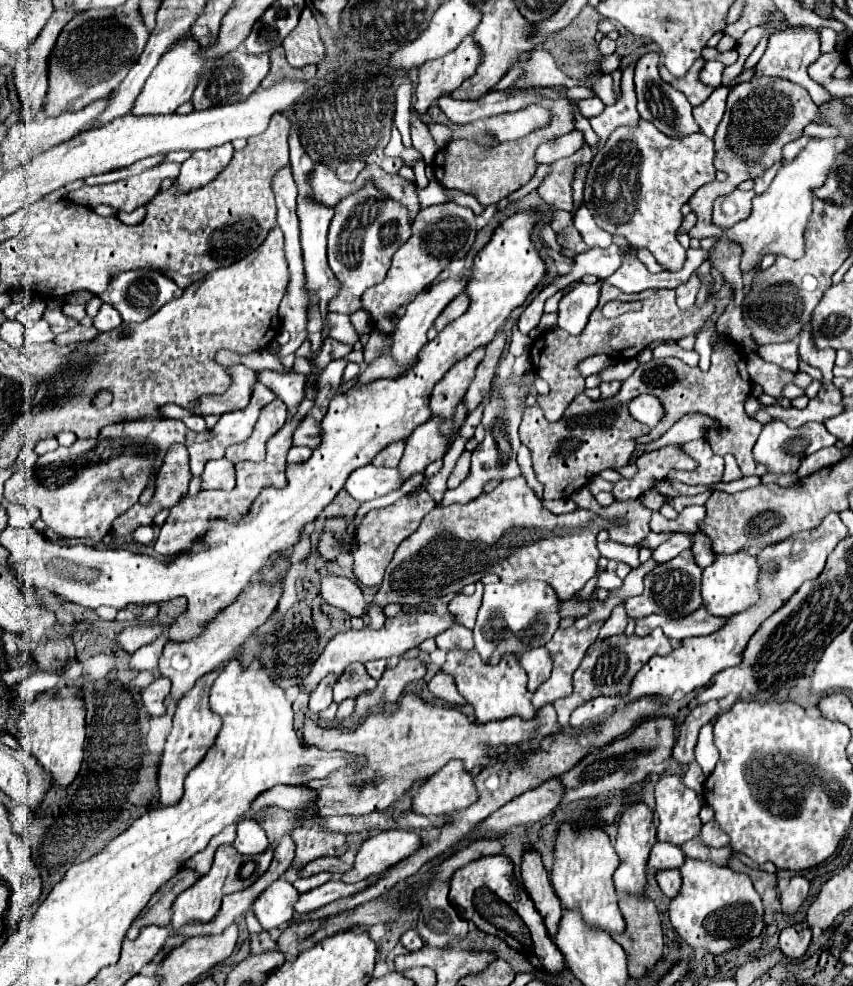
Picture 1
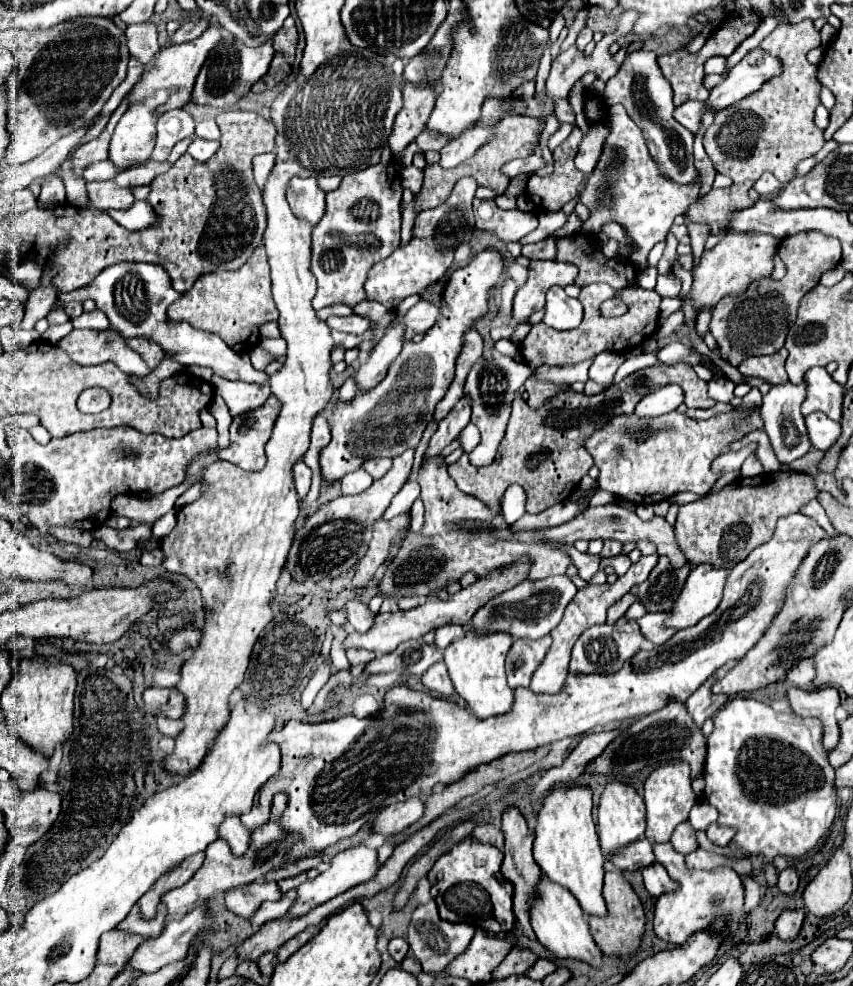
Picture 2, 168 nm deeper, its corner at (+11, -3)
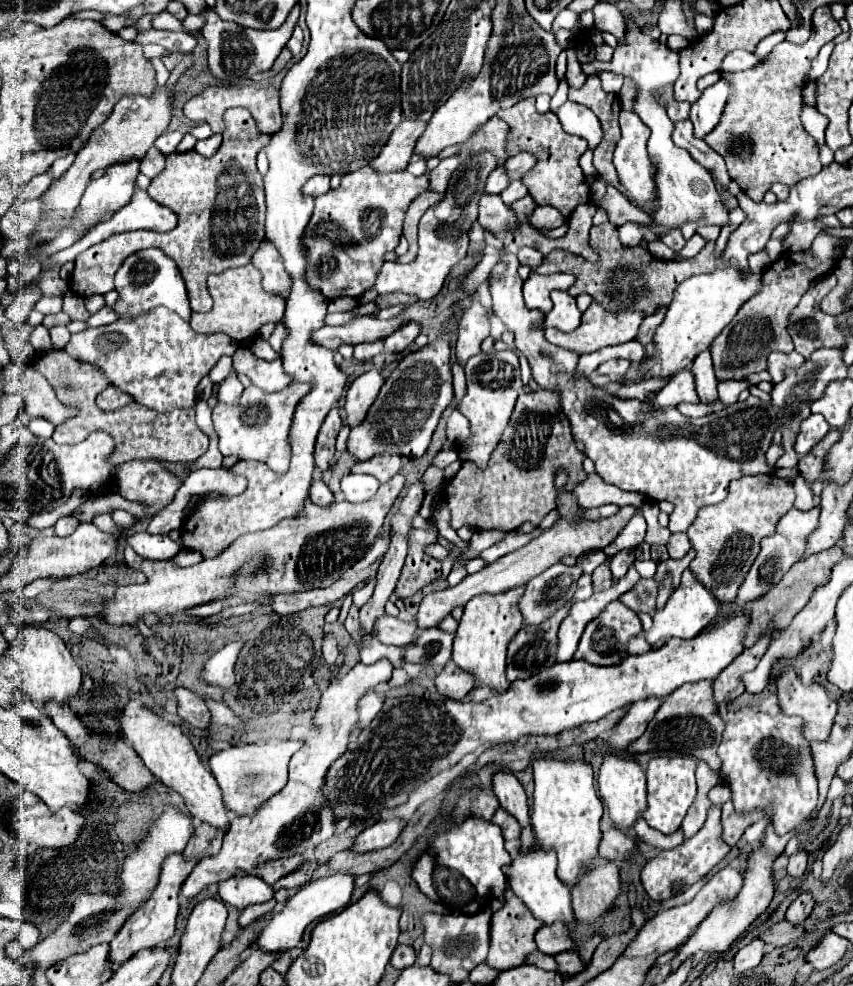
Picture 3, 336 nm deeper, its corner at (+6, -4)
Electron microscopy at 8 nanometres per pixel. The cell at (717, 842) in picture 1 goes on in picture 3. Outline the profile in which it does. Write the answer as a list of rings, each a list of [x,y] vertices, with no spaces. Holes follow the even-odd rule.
[[[726,802],[722,806],[722,840],[728,846],[734,846],[740,840],[740,836],[744,834],[744,830],[762,818],[764,818],[762,812],[748,812],[746,816],[738,816],[734,812],[734,806]]]

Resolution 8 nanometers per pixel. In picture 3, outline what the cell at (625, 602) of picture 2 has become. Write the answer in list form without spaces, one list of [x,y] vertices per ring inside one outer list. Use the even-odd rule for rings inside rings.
[[[640,580],[630,592],[622,594],[618,600],[626,604],[634,612],[652,612],[656,604],[656,594],[658,594],[658,584],[654,580]]]

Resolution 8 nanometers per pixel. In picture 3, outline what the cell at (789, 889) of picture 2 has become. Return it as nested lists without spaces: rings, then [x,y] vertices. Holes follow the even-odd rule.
[[[800,850],[798,854],[788,858],[788,876],[792,878],[800,878],[806,872],[806,862],[808,862],[808,854],[804,850]]]

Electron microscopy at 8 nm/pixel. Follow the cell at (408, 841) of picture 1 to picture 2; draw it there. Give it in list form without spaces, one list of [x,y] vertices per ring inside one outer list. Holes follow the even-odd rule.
[[[357,845],[357,847],[351,847],[347,851],[341,851],[339,855],[333,857],[329,869],[325,869],[313,881],[305,881],[305,883],[301,883],[301,887],[297,887],[297,899],[293,901],[293,907],[289,909],[287,917],[307,915],[307,911],[311,911],[311,907],[317,907],[321,903],[337,897],[339,893],[345,893],[347,889],[373,879],[373,875],[377,871],[379,871],[379,865],[377,865],[377,851],[375,849],[369,849],[365,845]]]

